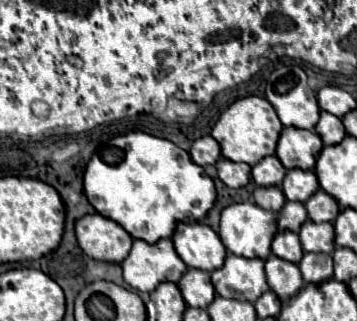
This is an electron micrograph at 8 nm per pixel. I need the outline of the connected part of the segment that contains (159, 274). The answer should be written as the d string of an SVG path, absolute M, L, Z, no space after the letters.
M139 239L133 241L133 247L121 267L125 283L147 293L163 281L177 283L187 269L187 265L175 253L171 239L157 241L155 245Z

